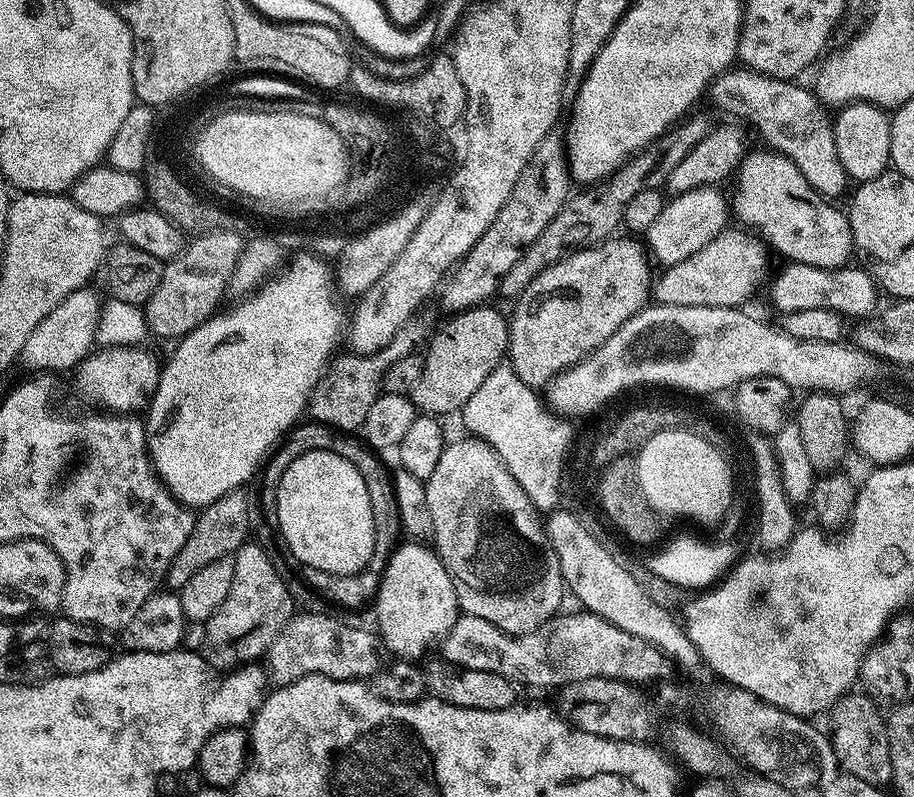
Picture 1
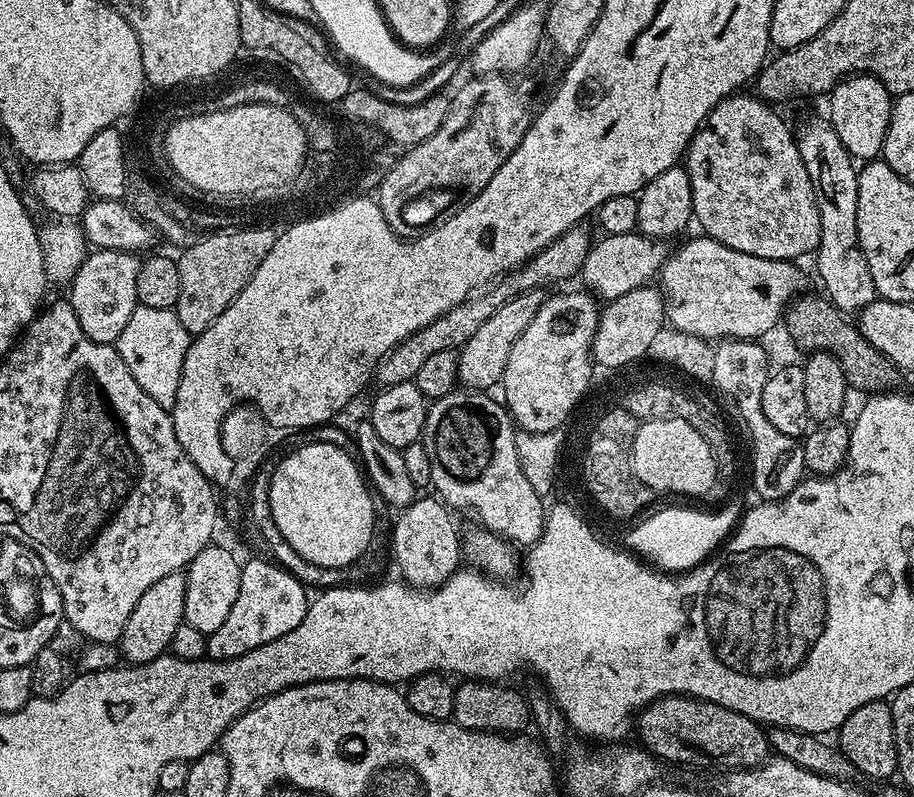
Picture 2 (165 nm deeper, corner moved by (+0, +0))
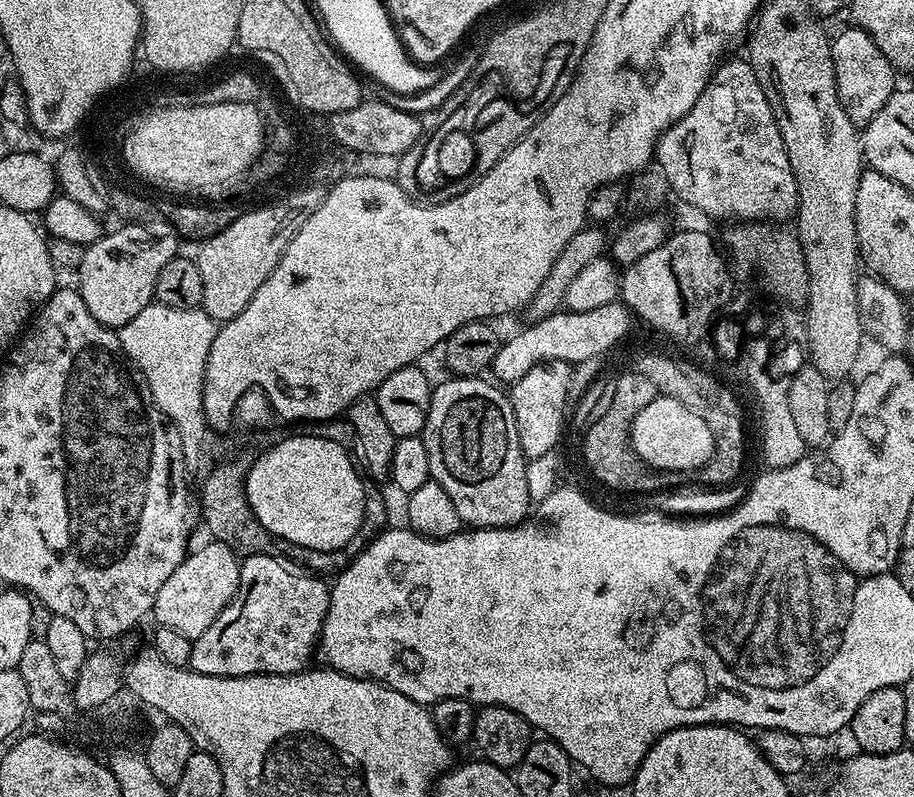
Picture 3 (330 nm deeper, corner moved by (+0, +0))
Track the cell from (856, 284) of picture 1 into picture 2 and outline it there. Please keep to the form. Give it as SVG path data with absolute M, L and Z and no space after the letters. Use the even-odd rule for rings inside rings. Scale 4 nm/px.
M696 234L665 259L658 273L666 319L683 335L693 338L702 336L712 341L727 337L753 341L763 338L775 324L781 323L793 299L805 291L804 276L796 267L791 260L742 254L742 250L730 250L722 242Z

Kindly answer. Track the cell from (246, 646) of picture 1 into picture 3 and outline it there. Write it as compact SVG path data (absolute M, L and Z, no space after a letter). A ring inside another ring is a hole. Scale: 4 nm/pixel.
M269 554L266 556L246 556L243 557L240 561L240 577L238 578L238 590L234 594L234 598L230 601L225 608L222 610L222 614L218 614L218 618L214 618L214 622L210 622L210 630L206 630L206 634L202 634L197 638L197 640L191 641L190 644L190 651L187 653L186 660L187 663L190 665L191 671L194 672L201 672L202 674L206 674L207 676L289 676L291 672L302 672L305 671L309 667L310 661L308 659L311 658L312 652L314 656L314 649L317 647L318 644L318 637L320 631L322 630L322 626L324 625L324 619L326 618L326 610L328 609L328 593L330 591L329 585L326 583L323 584L321 577L315 574L305 574L303 571L300 570L293 570L291 572L289 565L285 563L283 559L277 558L275 555Z

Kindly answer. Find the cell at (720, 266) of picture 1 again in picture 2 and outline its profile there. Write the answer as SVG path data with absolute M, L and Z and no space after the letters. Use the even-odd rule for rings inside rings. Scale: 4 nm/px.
M645 286L638 290L630 290L630 294L622 294L622 298L614 298L603 305L600 321L592 343L592 358L608 370L614 370L625 360L645 358L645 345L651 344L650 338L657 332L657 327L666 319L664 310L664 293L659 287Z

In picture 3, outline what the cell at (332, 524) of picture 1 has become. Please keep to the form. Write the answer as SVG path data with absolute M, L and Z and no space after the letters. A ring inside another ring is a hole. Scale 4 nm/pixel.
M285 435L273 448L261 451L253 462L244 479L244 494L250 510L269 536L314 551L334 552L347 549L353 543L363 522L366 494L359 475L349 449L347 452L338 441L327 440L324 436Z

